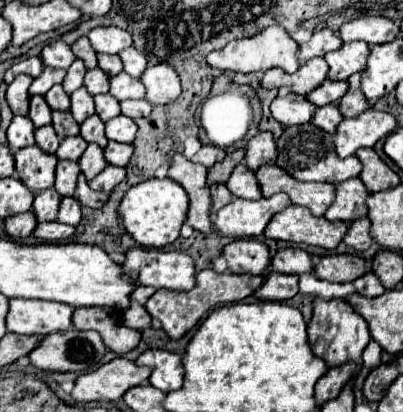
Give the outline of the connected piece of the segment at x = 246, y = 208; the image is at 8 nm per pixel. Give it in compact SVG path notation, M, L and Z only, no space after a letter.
M285 192L259 200L235 198L215 214L213 224L215 230L219 230L223 236L233 236L233 238L259 236L263 234L273 214L289 208L291 204L293 202Z

